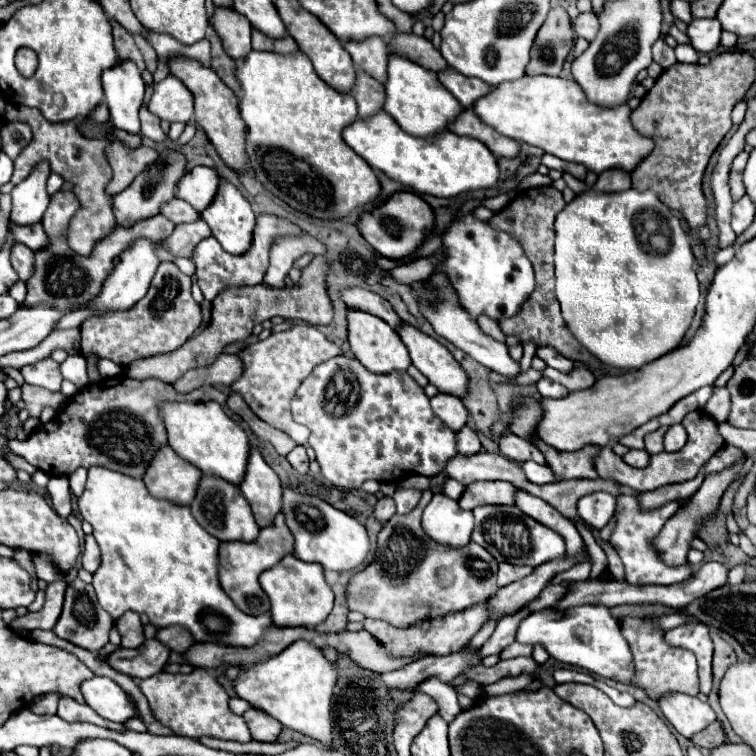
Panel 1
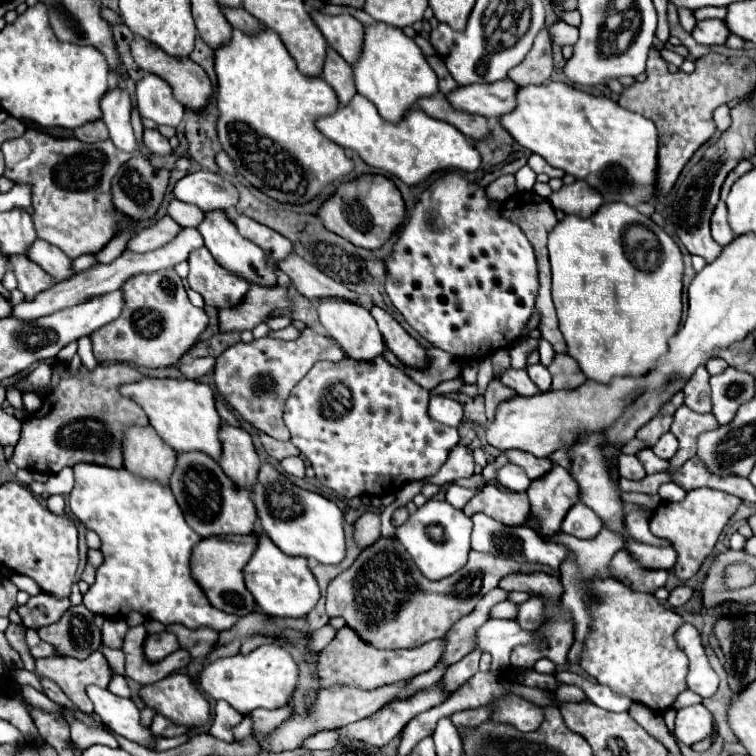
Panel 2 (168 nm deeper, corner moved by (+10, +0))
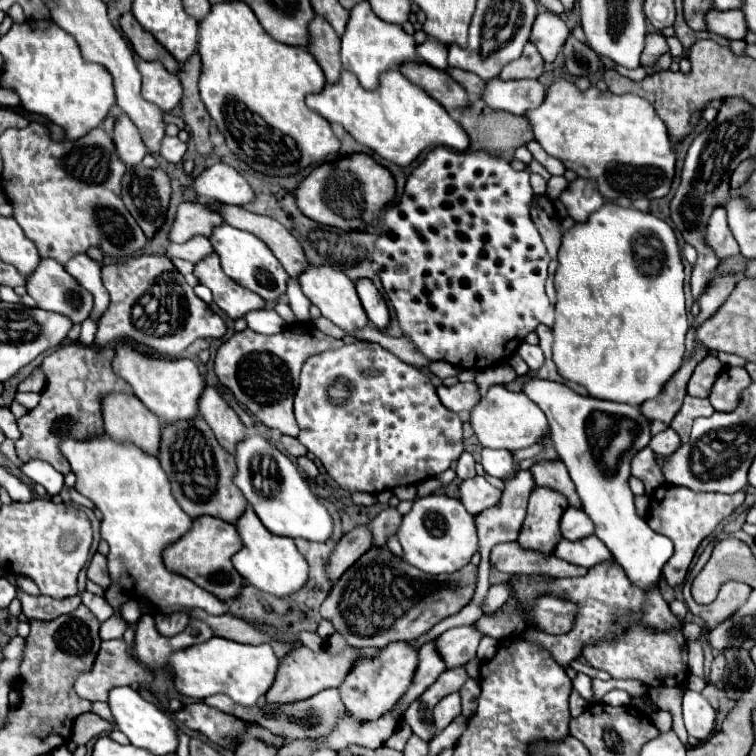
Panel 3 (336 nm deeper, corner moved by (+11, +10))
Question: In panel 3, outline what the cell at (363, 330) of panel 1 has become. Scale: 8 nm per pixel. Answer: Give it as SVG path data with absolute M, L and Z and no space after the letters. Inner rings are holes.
M311 266L297 280L301 284L303 294L311 300L311 304L315 304L325 318L329 318L333 324L337 324L347 334L355 334L355 332L363 330L369 324L369 318L367 318L367 314L361 306L359 296L357 296L355 284L341 270L331 268L331 266L325 266L325 268L323 266Z

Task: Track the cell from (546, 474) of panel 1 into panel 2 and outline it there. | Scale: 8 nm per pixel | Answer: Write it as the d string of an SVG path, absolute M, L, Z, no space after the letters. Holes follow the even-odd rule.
M504 464L502 468L498 468L496 480L498 480L498 484L502 484L504 488L514 490L514 492L522 492L530 486L526 472L522 472L522 468L518 468L516 464Z

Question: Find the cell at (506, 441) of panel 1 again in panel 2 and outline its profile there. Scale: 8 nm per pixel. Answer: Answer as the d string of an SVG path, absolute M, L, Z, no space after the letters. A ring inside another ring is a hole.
M510 450L510 452L506 452L506 456L512 464L524 468L524 472L530 480L538 480L552 470L552 462L548 458L536 458L526 452L518 452L518 450Z

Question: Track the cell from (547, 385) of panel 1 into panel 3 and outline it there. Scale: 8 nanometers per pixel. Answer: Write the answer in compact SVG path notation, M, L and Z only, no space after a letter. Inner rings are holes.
M523 344L517 352L519 352L519 356L527 362L527 366L529 366L531 370L539 370L539 368L543 366L543 362L545 362L545 356L543 356L543 352L541 352L539 346Z

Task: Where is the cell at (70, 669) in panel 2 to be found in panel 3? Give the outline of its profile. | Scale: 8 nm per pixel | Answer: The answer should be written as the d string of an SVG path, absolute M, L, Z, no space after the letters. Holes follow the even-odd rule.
M119 638L119 640L105 640L101 642L101 650L91 666L91 670L87 672L79 672L77 678L75 678L75 692L89 700L89 702L107 702L107 694L113 686L129 686L129 684L145 684L149 682L153 676L147 668L139 666L139 662L135 660L133 652L125 646L125 642Z

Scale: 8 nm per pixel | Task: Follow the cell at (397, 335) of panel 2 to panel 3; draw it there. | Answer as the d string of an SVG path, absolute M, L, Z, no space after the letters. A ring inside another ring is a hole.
M361 278L355 282L357 286L357 294L363 302L363 308L369 316L369 320L379 328L379 330L387 330L391 324L391 316L389 316L389 308L383 300L383 296L379 294L379 290L373 286L373 282L369 278Z

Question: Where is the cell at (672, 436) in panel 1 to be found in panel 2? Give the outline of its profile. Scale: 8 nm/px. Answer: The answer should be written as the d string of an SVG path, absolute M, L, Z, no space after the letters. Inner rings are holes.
M664 434L654 446L652 446L652 452L658 456L658 458L664 458L664 460L670 460L678 450L678 440L674 434Z

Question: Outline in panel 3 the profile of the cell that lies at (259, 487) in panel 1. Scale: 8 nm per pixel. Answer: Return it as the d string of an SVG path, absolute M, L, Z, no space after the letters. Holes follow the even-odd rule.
M211 386L205 388L199 400L199 412L205 418L205 422L211 426L221 448L225 448L229 454L235 454L235 446L241 440L245 440L249 428L239 420L239 416L227 406L227 402Z

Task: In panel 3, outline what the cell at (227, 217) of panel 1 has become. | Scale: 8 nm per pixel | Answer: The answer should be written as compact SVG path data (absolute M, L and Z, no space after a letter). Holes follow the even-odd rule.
M223 222L213 228L209 242L211 242L213 250L219 254L221 268L225 270L225 274L231 276L233 280L237 280L241 286L257 292L263 300L277 300L285 294L289 274L283 270L281 262L275 258L275 254L267 248L267 244L261 238Z

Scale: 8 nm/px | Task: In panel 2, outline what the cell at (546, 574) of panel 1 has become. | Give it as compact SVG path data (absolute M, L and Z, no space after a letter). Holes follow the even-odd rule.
M494 588L492 592L488 592L480 602L478 606L474 608L474 612L470 612L468 616L460 618L452 628L450 632L446 632L446 648L442 652L442 660L438 660L438 664L446 664L452 666L454 662L462 660L468 652L472 652L472 646L474 646L474 634L476 630L488 620L488 614L490 614L490 608L502 600L506 600L508 592L502 590L502 588Z

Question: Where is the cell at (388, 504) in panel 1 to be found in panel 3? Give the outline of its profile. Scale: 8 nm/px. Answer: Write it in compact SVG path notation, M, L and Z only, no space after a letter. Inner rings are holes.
M357 526L351 532L347 532L335 552L329 558L329 566L327 566L327 574L329 578L335 582L337 578L341 578L341 574L355 562L355 558L359 558L361 554L365 554L365 550L369 550L369 546L373 544L373 536L369 532L367 526Z

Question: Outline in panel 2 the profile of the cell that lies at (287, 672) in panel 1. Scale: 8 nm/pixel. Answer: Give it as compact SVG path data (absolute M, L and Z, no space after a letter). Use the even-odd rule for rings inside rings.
M266 644L250 654L236 654L230 658L218 658L204 666L198 676L198 686L212 700L226 700L242 716L250 714L256 708L282 708L290 702L298 680L298 664L290 652L278 644Z

